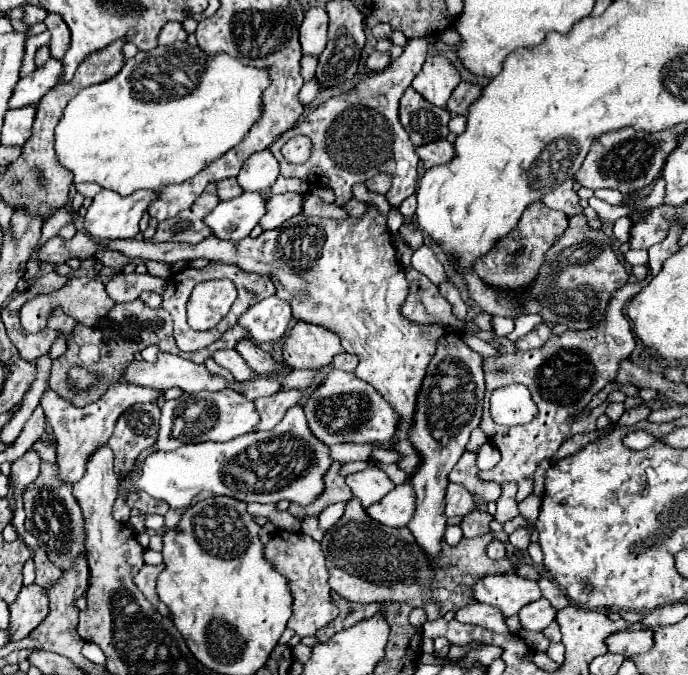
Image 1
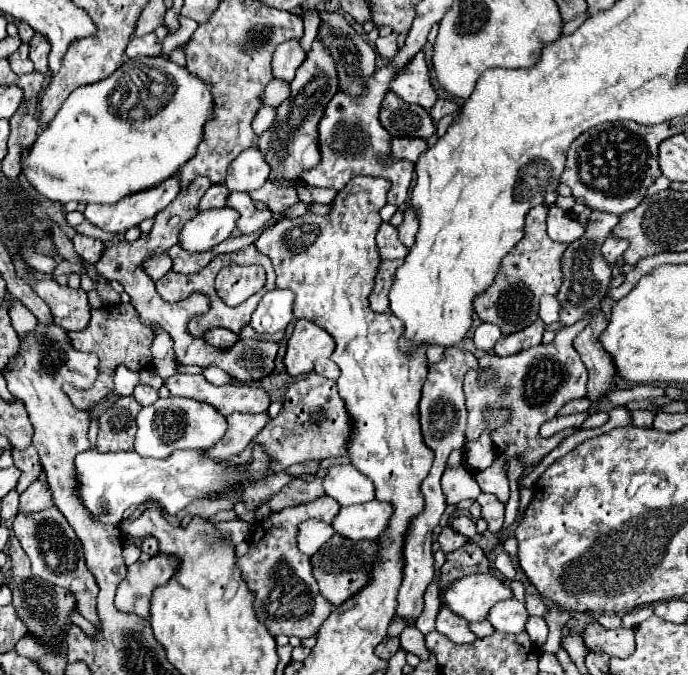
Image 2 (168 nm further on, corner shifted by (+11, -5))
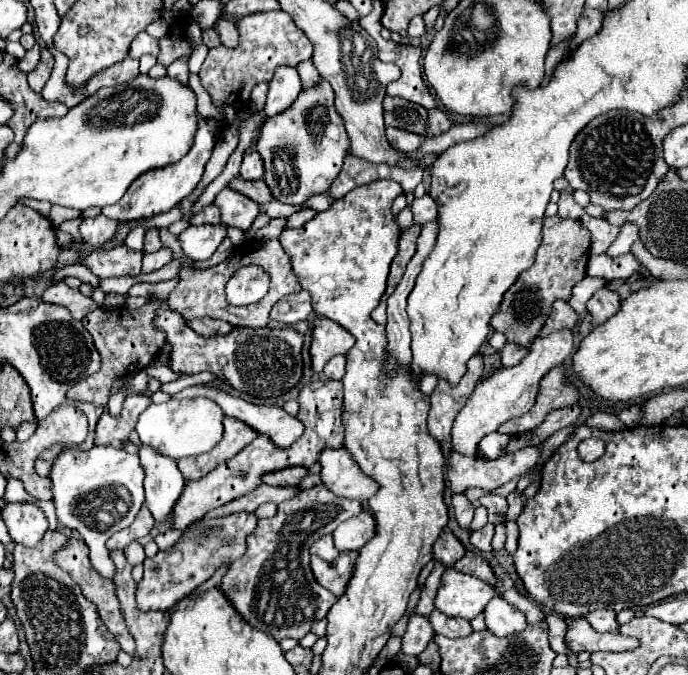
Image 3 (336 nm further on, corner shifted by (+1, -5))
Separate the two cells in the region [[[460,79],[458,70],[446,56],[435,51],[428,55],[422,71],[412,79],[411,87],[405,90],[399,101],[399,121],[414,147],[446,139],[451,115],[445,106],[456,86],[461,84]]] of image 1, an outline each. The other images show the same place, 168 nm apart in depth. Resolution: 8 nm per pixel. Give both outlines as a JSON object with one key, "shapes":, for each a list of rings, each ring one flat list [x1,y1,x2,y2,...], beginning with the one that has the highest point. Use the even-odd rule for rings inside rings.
{"shapes":[[[432,52,422,71,412,79,411,88,436,107,445,107,450,95,461,84,460,74,442,53]],[[408,87,400,98,399,121,414,147,446,139,450,118,446,107,433,106,414,88]]]}

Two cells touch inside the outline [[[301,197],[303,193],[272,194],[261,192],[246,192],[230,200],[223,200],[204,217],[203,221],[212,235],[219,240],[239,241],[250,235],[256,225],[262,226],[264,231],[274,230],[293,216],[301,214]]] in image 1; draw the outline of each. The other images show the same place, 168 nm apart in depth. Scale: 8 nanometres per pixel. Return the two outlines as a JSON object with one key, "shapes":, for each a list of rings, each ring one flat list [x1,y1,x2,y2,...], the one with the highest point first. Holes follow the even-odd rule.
{"shapes":[[[246,192,239,194,230,200,223,200,204,217,203,221,212,235,219,240,239,241,250,235,250,231,259,224,265,213,265,193]],[[265,193,265,213,259,225,264,231,274,230,293,216,301,214,301,197,303,193]]]}

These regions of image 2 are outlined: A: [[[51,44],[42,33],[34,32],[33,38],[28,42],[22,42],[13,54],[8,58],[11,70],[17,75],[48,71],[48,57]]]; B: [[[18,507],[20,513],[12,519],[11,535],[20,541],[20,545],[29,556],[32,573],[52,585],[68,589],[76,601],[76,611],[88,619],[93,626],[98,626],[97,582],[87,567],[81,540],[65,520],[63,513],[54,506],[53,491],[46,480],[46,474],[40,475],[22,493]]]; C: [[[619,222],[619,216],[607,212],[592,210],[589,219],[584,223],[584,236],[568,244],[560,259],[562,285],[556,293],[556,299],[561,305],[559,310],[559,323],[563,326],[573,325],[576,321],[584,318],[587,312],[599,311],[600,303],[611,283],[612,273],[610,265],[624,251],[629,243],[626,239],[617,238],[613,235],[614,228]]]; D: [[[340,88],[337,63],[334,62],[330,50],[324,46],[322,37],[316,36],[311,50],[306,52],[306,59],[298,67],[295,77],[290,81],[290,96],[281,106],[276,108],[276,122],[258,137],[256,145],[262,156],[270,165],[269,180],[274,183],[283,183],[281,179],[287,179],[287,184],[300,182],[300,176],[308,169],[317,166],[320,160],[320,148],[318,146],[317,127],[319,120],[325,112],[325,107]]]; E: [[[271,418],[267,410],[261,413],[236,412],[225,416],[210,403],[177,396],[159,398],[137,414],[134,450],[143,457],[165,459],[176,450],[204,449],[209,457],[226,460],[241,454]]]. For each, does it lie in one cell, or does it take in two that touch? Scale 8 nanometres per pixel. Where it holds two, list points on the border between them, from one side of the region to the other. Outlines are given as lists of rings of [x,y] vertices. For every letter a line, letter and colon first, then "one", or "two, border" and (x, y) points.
A: two, border (28, 42), (28, 56), (35, 71)
B: two, border (53, 506), (34, 511), (31, 514), (27, 514), (24, 511), (20, 513)
C: two, border (612, 234), (600, 246), (600, 254), (610, 264)
D: one
E: two, border (226, 416), (228, 426), (225, 429), (224, 435), (206, 450)

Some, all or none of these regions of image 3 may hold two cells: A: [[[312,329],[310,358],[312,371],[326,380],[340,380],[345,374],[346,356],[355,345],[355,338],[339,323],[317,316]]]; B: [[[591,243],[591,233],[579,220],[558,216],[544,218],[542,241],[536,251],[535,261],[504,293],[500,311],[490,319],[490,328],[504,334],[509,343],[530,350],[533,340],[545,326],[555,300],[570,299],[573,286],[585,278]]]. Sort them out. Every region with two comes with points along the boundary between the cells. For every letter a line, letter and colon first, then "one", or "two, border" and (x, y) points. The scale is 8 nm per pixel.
A: two, border (345, 356), (343, 354), (333, 356), (324, 365), (321, 374)
B: one

